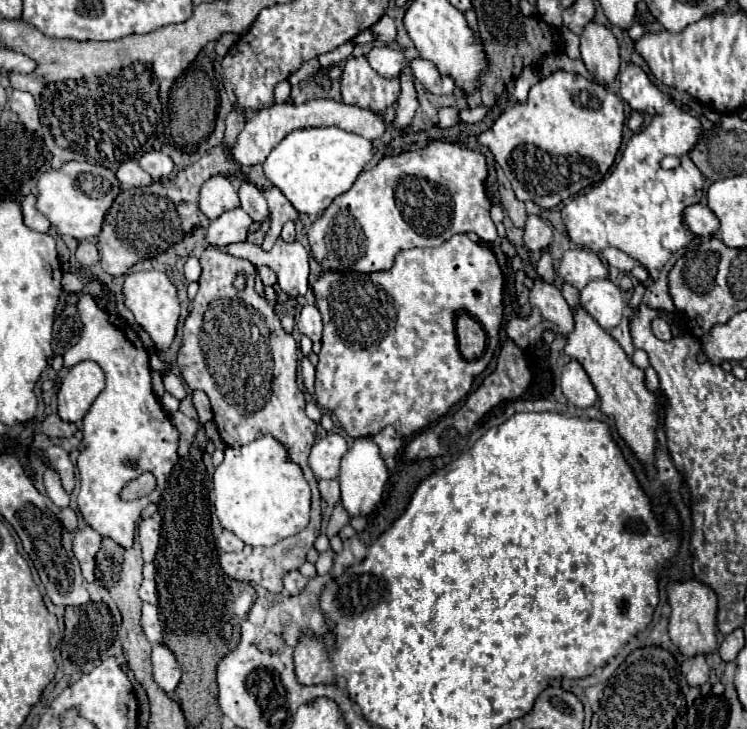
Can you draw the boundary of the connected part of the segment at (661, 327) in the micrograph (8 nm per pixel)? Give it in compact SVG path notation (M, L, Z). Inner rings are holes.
M657 317L655 321L651 321L651 329L653 329L653 335L657 337L657 339L663 339L663 341L669 341L673 335L671 335L671 327L669 327L669 323L665 321L665 319L661 319L661 317Z

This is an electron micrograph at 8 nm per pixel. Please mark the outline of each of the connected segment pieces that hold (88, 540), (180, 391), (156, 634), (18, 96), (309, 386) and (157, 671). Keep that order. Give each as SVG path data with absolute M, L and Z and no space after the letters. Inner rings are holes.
M85 525L81 531L77 531L75 539L73 539L73 553L81 565L81 573L87 581L95 581L95 555L101 547L101 535L91 529L89 525Z
M171 371L163 375L163 387L165 387L167 393L171 393L171 395L173 395L175 399L179 399L179 401L185 399L185 395L187 395L187 393L185 393L185 387L183 387L183 381L181 381L175 373L171 373Z
M143 603L143 617L141 617L143 631L151 643L161 643L161 621L157 615L157 607L151 603Z
M13 89L11 97L9 97L9 107L11 107L13 113L17 113L17 117L25 125L25 129L37 131L41 127L39 115L37 115L37 103L35 103L31 93Z
M307 357L301 359L301 377L307 393L313 393L313 383L315 383L315 367L309 363Z
M155 645L153 653L151 653L151 661L153 661L155 683L167 695L171 695L177 689L179 679L181 679L181 669L179 669L179 663L177 663L175 655L165 645Z

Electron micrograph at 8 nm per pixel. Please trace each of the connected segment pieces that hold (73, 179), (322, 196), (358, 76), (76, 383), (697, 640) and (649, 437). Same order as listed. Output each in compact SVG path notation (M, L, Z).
M69 161L61 169L49 169L39 177L35 209L51 221L59 235L69 235L77 241L93 239L99 235L105 213L119 191L115 173L107 167L91 165L87 161Z
M337 127L297 129L267 155L263 173L299 213L321 215L335 197L351 189L373 153L371 141Z
M349 57L345 61L345 69L343 69L343 77L341 77L341 93L343 93L343 101L347 105L359 105L363 109L387 109L389 105L393 105L399 97L399 79L383 79L379 73L375 73L371 69L371 65L367 63L365 57Z
M95 361L77 363L75 367L69 369L57 393L59 417L71 423L81 421L103 389L105 389L103 369Z
M683 581L683 583L669 583L667 585L669 605L671 605L671 619L669 619L669 637L677 645L683 657L697 657L707 655L717 649L715 637L715 617L717 617L717 595L713 589L699 581Z
M579 305L573 311L575 317L575 329L565 337L565 353L573 359L577 359L587 375L591 377L597 393L599 393L599 407L603 413L611 415L617 423L619 435L625 439L625 443L633 449L633 453L649 465L649 473L655 473L653 457L655 457L655 417L657 417L657 395L645 389L645 377L643 369L635 367L631 359L625 355L621 345L603 331L591 315Z

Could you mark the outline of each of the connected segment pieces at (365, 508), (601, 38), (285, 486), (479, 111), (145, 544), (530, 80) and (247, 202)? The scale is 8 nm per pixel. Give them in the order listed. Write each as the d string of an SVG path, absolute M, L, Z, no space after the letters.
M355 439L353 447L347 451L347 455L341 461L341 473L339 473L339 485L341 485L341 505L349 513L349 517L357 515L369 515L382 500L383 489L389 481L389 469L385 461L379 455L379 447L371 439Z
M589 23L581 35L581 61L603 87L619 73L619 45L615 35L597 23Z
M271 435L241 447L227 447L223 463L213 473L215 513L223 529L235 533L247 545L275 545L307 527L311 491L299 465L287 459L287 451Z
M479 105L473 109L461 109L458 110L459 113L459 121L463 121L463 123L476 123L481 121L487 114L487 107L485 105Z
M155 517L141 521L139 541L141 541L141 549L143 549L143 559L153 561L157 547L159 547L159 521Z
M533 67L523 69L523 73L519 75L519 79L515 81L515 95L513 101L525 101L529 89L539 81L539 73Z
M241 183L241 189L239 189L239 197L241 197L241 207L247 211L247 215L257 221L257 223L263 223L269 215L269 209L267 209L267 203L263 199L263 195L259 193L259 189L251 183Z

